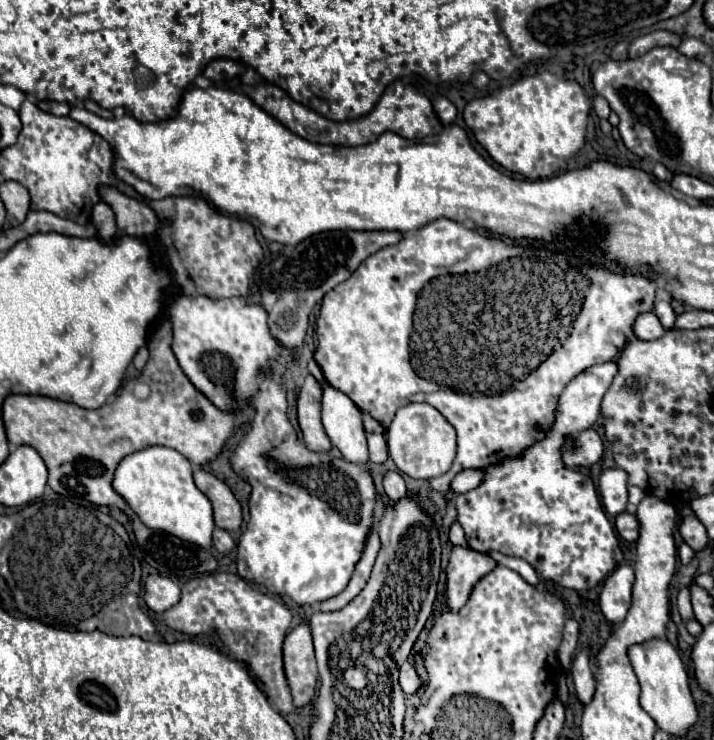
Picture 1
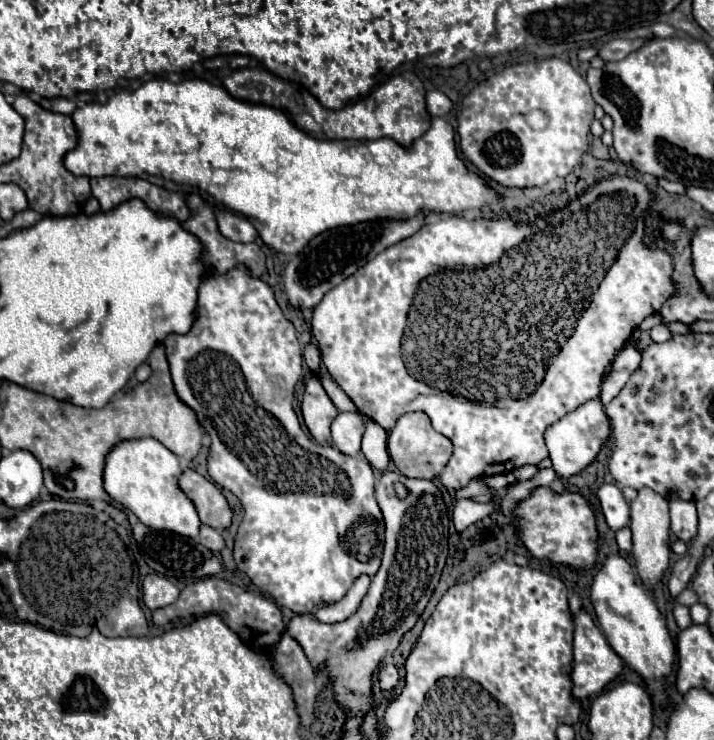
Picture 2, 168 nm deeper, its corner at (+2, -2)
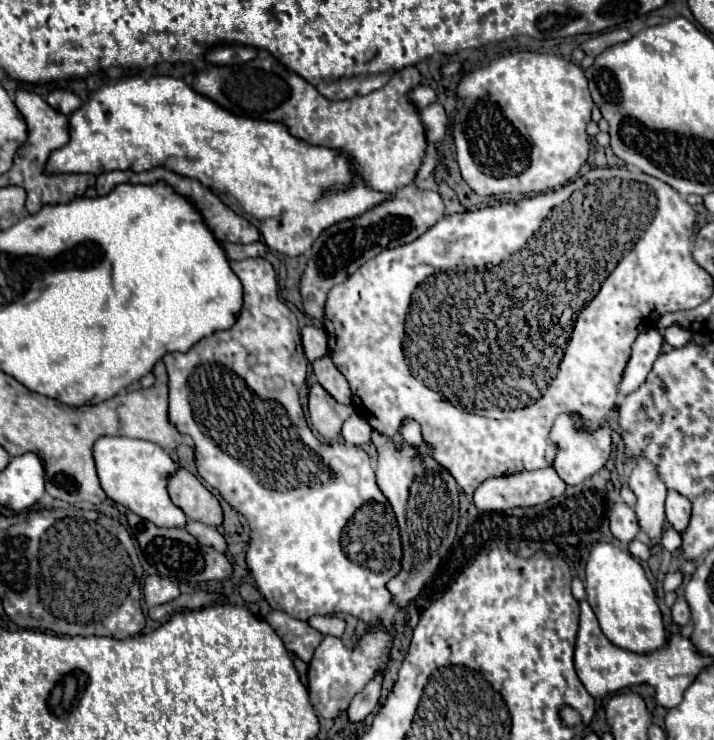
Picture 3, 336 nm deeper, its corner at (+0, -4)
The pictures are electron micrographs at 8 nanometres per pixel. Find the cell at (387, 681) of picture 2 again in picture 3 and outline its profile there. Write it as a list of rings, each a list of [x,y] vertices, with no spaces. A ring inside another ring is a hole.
[[[377,671],[375,677],[365,685],[363,691],[359,691],[351,703],[349,703],[349,709],[347,709],[347,715],[349,715],[349,721],[363,721],[373,709],[375,705],[379,703],[379,697],[381,697],[381,685],[383,685],[383,671]]]

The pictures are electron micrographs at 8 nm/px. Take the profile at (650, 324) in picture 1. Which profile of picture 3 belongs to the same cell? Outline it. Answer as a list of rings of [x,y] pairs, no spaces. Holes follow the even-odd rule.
[[[671,325],[663,331],[663,339],[671,345],[671,347],[683,347],[685,343],[689,343],[691,339],[691,331],[681,329],[679,325]]]

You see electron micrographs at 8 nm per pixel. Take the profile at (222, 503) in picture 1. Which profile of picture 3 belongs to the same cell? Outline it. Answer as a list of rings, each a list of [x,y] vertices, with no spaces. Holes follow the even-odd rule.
[[[177,469],[169,479],[169,497],[193,521],[211,527],[219,527],[223,523],[223,509],[217,497],[187,469]]]

